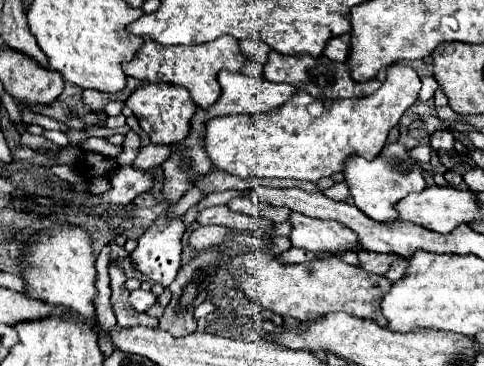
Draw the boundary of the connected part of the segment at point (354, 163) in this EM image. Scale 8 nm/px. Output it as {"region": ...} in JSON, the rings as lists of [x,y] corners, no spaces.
{"region":[[[395,142],[395,144],[387,146],[375,160],[365,160],[365,158],[361,158],[361,156],[351,156],[351,158],[347,158],[343,174],[345,174],[345,182],[349,184],[349,190],[351,190],[351,196],[353,196],[353,200],[355,200],[355,206],[357,206],[367,218],[371,218],[371,220],[375,220],[375,222],[397,222],[397,220],[401,220],[401,218],[399,218],[399,212],[393,210],[393,208],[395,208],[395,204],[397,204],[401,198],[405,198],[407,194],[411,194],[411,192],[421,192],[421,190],[425,188],[425,178],[423,178],[423,172],[421,172],[421,166],[417,164],[417,160],[429,162],[429,152],[431,152],[431,146],[427,146],[427,144],[409,150],[409,148],[401,146],[399,142]]]}

